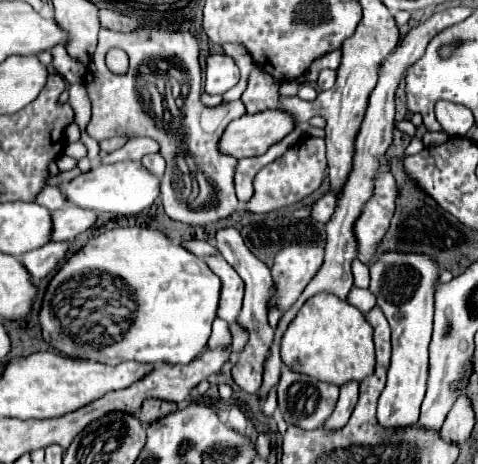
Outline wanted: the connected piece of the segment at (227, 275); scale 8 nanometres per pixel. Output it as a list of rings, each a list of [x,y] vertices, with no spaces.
[[[209,256],[209,258],[205,258],[205,262],[223,282],[217,316],[227,320],[229,324],[237,322],[237,316],[243,306],[243,288],[245,288],[241,276],[235,272],[235,268],[223,256]]]

